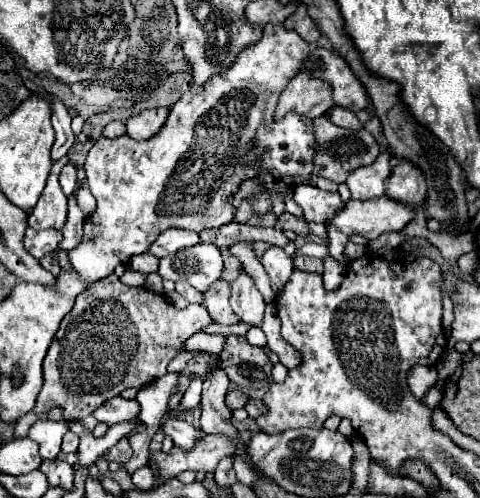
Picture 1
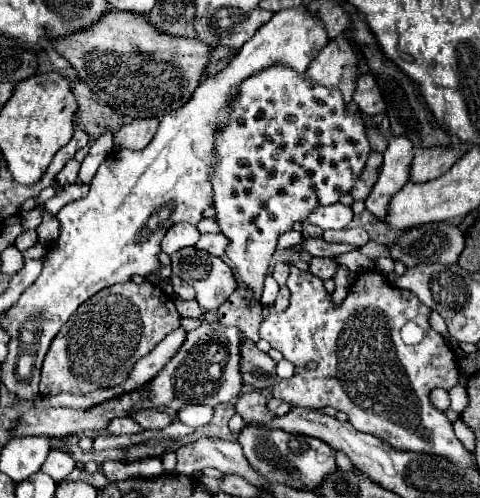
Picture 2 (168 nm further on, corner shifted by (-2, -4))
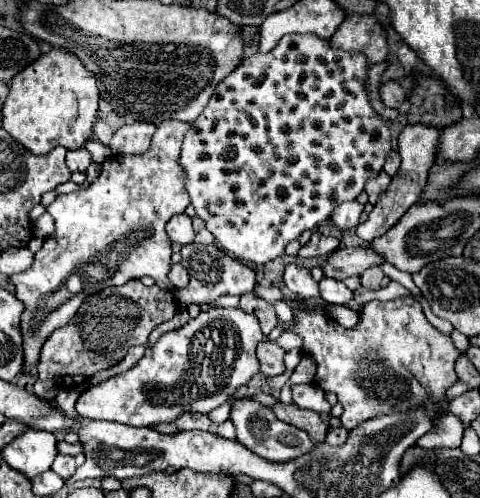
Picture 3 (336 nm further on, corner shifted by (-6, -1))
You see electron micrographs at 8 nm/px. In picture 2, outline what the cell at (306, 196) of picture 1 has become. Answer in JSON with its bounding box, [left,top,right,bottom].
[309,202,353,230]

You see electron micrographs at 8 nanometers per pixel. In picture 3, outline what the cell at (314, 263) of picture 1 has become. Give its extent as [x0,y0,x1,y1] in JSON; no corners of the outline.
[323,247,383,279]

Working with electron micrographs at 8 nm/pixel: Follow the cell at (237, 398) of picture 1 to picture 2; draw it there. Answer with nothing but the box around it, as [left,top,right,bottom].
[235,392,275,422]

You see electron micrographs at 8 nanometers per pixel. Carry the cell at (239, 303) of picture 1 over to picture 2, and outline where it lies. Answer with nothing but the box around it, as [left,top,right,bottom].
[211,64,371,300]

